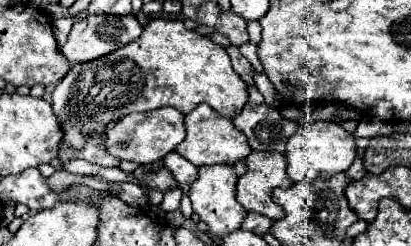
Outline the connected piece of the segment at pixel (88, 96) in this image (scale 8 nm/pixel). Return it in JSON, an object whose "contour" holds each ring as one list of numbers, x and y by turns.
{"contour":[[152,19,142,37,104,57,74,63,52,91,52,111,64,133,66,147,84,149,92,133,104,133,110,123,134,111,174,107,190,113,198,103,208,103,216,113,232,117,248,101,246,83,232,69,222,45,186,29,182,21]]}

